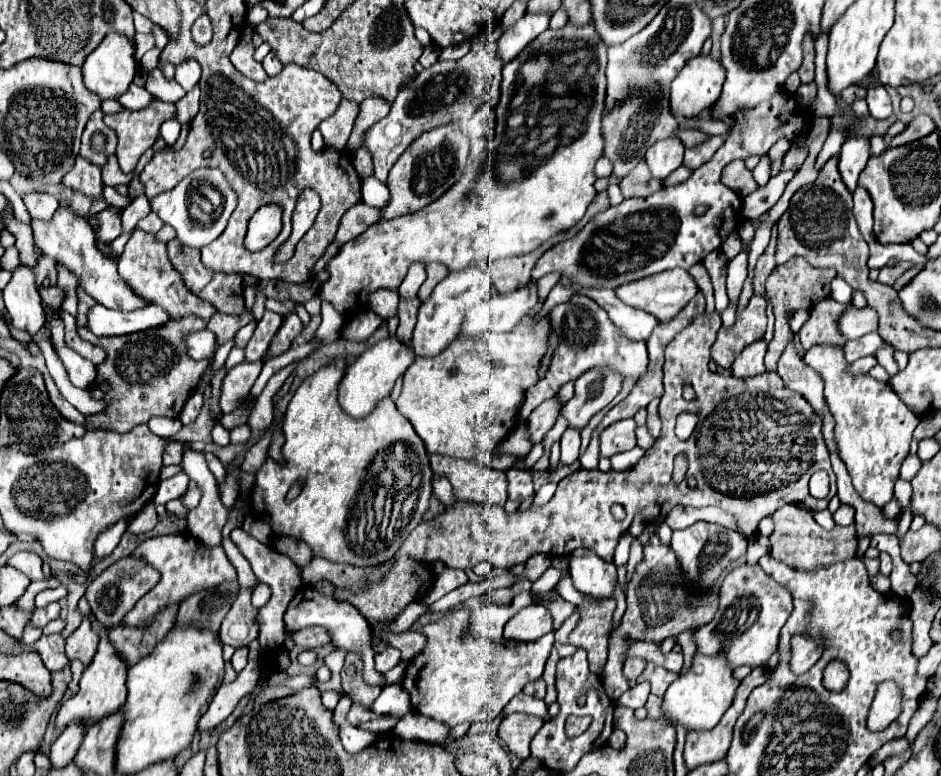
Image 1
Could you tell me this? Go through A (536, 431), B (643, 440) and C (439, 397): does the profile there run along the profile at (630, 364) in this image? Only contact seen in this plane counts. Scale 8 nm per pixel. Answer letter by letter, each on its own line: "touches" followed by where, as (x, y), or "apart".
A: touches (537, 406)
B: apart
C: touches (549, 322)

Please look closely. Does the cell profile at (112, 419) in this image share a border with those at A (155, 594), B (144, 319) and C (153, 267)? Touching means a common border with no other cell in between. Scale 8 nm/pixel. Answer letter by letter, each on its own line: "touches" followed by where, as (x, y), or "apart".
A: apart
B: touches (124, 334)
C: touches (190, 315)

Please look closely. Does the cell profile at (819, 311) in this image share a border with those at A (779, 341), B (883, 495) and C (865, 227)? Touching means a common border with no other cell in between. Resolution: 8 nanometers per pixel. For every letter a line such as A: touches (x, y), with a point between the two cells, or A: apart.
A: touches (819, 302)
B: touches (825, 345)
C: apart

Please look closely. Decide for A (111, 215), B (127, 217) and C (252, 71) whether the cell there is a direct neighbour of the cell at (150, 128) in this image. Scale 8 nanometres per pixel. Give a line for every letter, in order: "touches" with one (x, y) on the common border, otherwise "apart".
A: apart
B: apart
C: apart

